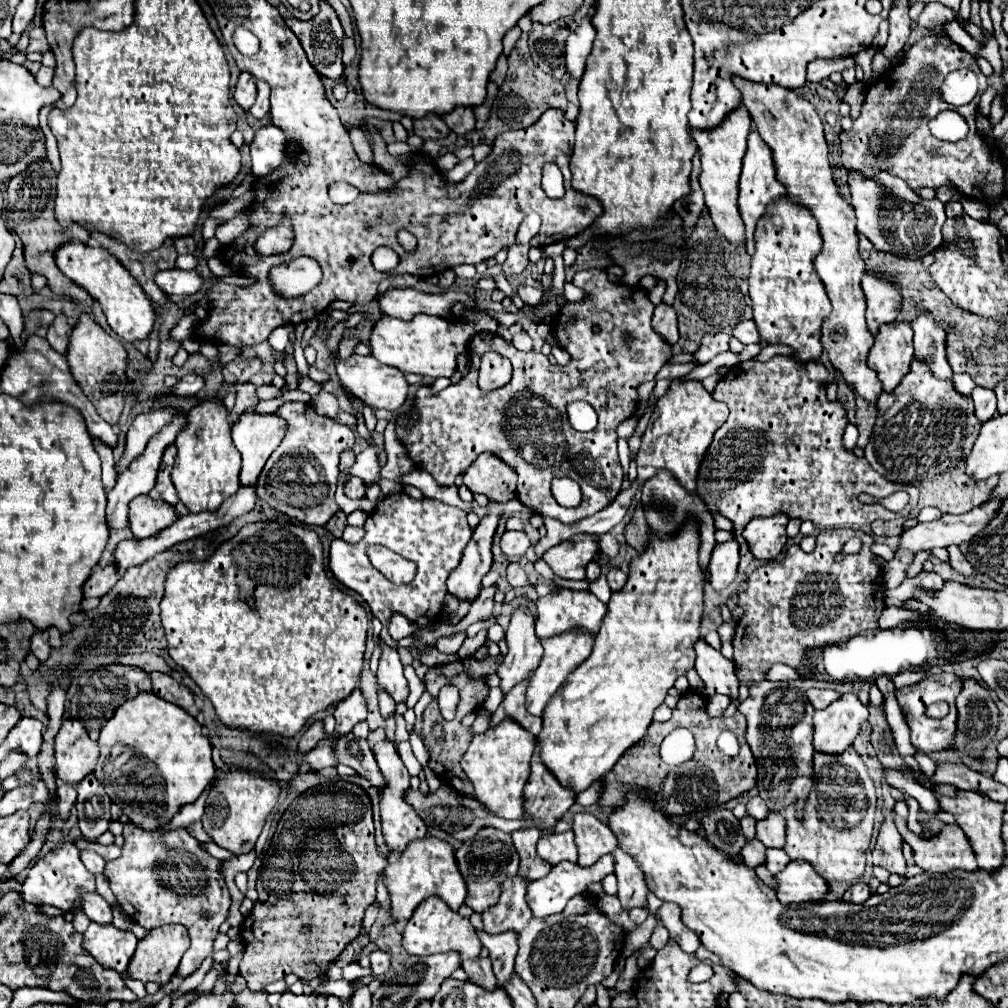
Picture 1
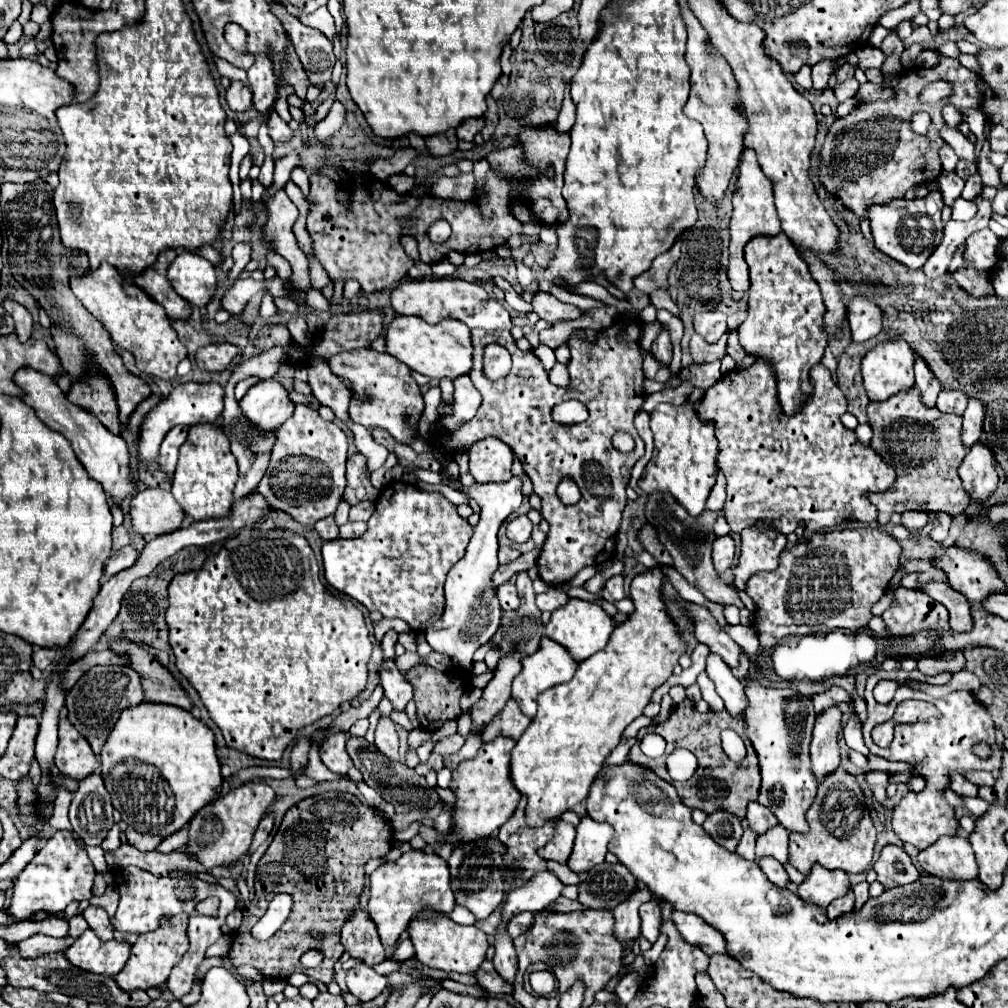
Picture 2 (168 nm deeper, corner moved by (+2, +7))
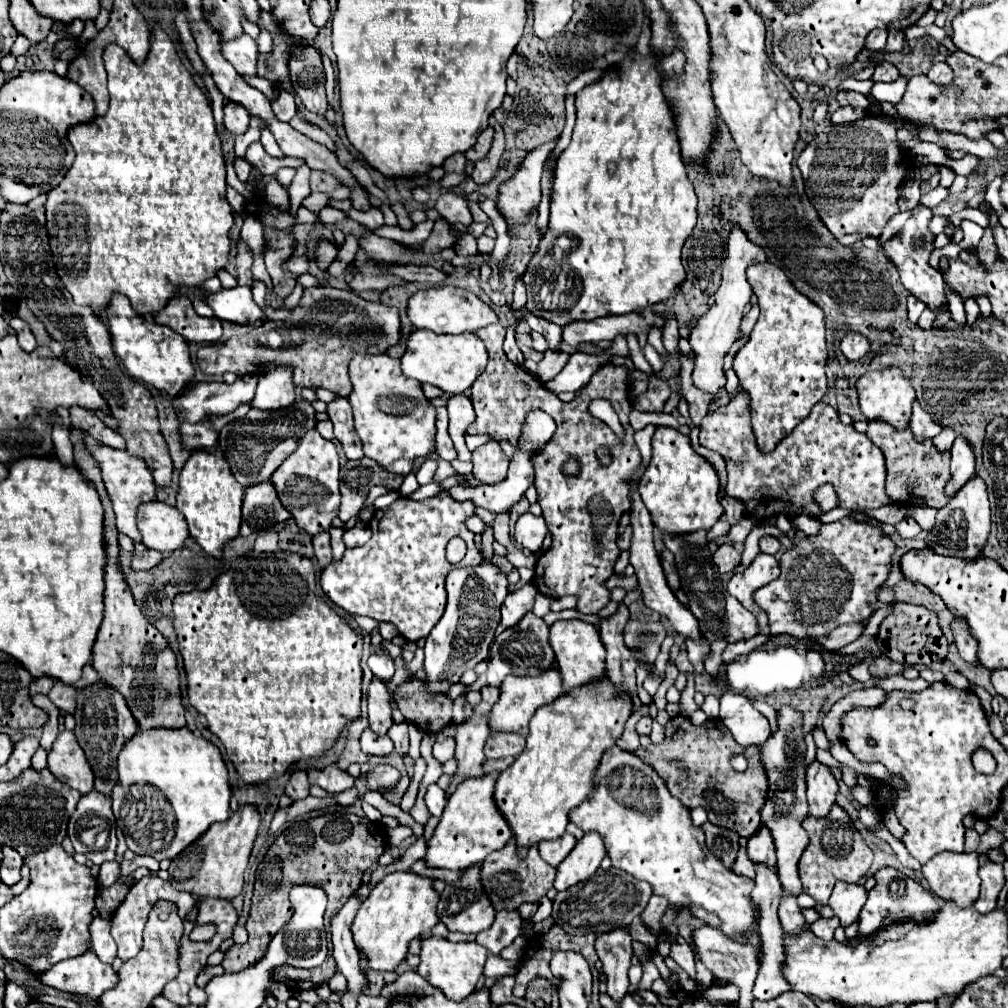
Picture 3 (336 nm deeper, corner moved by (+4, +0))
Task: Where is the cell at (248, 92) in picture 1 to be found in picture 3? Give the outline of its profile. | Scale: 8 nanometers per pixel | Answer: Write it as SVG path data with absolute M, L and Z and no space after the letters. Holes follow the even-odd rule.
M224 102L224 126L226 130L234 132L234 134L244 134L248 130L248 122L250 122L250 114L246 112L246 108L242 104Z

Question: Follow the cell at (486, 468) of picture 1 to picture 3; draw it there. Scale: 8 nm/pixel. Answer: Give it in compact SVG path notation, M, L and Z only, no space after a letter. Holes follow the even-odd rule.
M494 440L486 442L484 446L472 452L472 464L472 474L482 484L498 484L506 478L508 472L508 458L504 456L500 444Z

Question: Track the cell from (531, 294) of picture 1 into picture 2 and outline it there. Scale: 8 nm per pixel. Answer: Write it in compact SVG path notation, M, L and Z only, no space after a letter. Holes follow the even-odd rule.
M536 293L532 299L532 305L534 305L534 311L540 315L540 319L550 323L564 321L564 319L578 319L584 315L582 309L574 305L566 305L548 293Z

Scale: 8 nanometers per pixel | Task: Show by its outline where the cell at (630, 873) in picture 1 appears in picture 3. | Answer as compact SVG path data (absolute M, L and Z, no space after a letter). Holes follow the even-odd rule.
M616 928L596 938L596 952L602 960L602 970L608 976L608 994L620 1002L628 992L628 968L632 960L632 936L630 928Z

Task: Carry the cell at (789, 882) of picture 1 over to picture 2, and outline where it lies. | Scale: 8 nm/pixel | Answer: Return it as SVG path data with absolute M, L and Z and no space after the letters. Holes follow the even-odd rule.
M814 865L812 873L798 887L798 895L808 903L826 909L834 899L844 897L850 887L850 879L844 871L828 871L820 865Z

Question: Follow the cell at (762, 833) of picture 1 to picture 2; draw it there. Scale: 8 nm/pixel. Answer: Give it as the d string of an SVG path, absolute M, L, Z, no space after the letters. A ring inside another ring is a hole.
M782 825L766 831L756 841L756 857L774 857L782 865L788 863L788 831Z

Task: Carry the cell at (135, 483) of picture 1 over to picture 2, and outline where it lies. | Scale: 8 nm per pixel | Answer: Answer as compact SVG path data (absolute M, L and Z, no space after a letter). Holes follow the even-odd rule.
M188 381L182 385L176 385L172 393L146 417L140 433L140 455L142 459L154 459L158 457L160 441L166 437L166 433L174 425L198 425L198 423L216 423L216 419L222 413L222 399L224 399L224 389L216 381L208 383L196 383Z

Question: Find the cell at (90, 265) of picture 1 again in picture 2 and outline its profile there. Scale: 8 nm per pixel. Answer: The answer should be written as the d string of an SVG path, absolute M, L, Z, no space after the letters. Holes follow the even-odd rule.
M102 263L96 271L86 271L86 275L82 275L82 277L74 275L70 285L72 285L74 295L82 301L82 305L104 325L104 329L108 331L112 341L118 347L122 347L124 351L134 355L136 367L140 369L140 373L152 375L152 377L164 375L166 379L172 379L176 375L176 365L186 357L186 347L182 341L178 341L178 335L172 329L172 323L170 323L168 315L164 313L164 309L160 305L156 305L156 301L152 301L140 287L136 287L132 281L126 281L118 273L118 269L108 265L108 263Z

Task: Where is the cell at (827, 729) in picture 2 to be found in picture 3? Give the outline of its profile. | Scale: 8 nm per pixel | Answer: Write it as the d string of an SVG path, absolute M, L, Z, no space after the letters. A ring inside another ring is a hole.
M814 760L806 770L806 784L808 784L810 816L826 816L838 792L838 782L834 774L826 764Z

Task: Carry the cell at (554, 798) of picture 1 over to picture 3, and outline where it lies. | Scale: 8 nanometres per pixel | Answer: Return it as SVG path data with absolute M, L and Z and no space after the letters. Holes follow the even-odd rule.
M512 836L504 848L494 850L490 856L486 856L486 860L482 862L482 884L494 904L496 910L502 908L518 908L524 902L534 902L538 904L542 896L546 896L546 892L554 886L554 878L556 878L556 868L552 868L550 864L546 864L540 854L538 854L538 846L530 846L526 858L518 856L518 848L516 848L516 838Z

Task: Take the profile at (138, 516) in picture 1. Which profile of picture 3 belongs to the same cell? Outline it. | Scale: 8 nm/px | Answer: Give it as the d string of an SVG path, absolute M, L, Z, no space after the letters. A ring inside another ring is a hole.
M146 502L138 506L138 530L142 544L158 552L172 552L184 546L188 538L188 526L184 516L164 502Z

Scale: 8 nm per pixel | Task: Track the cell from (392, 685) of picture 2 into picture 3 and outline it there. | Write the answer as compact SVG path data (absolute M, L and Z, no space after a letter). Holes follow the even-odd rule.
M400 722L400 724L390 726L388 736L390 736L390 740L394 742L394 748L396 748L396 752L398 752L400 756L408 752L408 724L406 724L406 722Z

